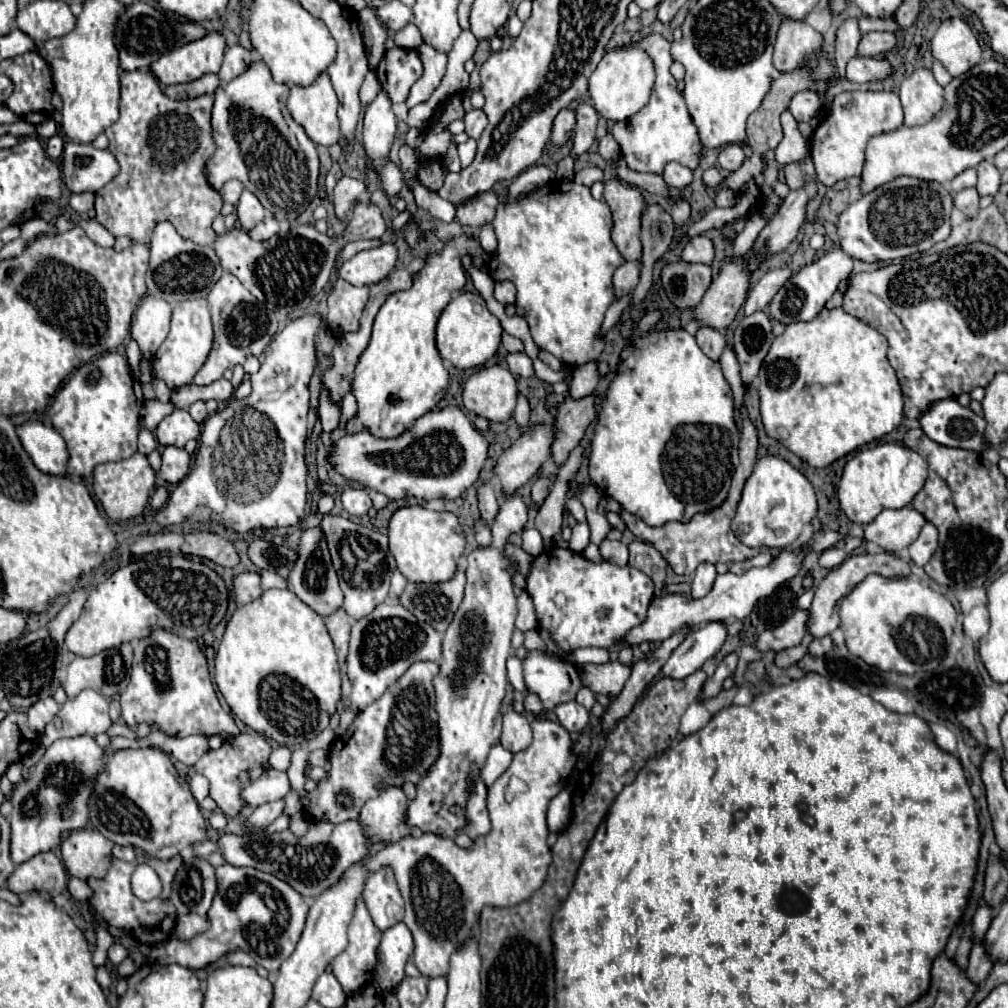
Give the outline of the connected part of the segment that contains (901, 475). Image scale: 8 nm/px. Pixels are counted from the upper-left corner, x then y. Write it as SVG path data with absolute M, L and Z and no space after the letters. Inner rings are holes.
M880 443L872 449L862 449L858 451L846 465L844 465L844 473L842 479L838 483L838 501L840 501L840 509L846 513L846 517L854 523L870 523L882 509L900 509L906 507L914 495L922 489L924 481L928 477L928 463L924 461L924 457L920 457L916 451L900 445L900 443Z

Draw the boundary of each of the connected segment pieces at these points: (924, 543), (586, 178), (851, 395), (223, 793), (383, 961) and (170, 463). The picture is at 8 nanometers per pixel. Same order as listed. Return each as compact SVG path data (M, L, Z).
M924 523L918 539L908 547L908 553L910 553L910 559L918 567L922 567L928 563L928 559L936 551L936 547L938 547L938 529L932 523Z
M586 167L586 169L582 169L582 171L578 171L578 173L576 173L574 181L576 181L576 183L580 183L580 185L590 187L592 183L602 181L602 169L598 169L598 167Z
M842 307L822 309L806 323L786 325L786 331L774 339L758 373L760 411L766 433L812 467L828 467L850 451L894 431L904 421L904 395L886 351L886 337Z
M240 733L228 741L222 743L220 749L208 751L206 757L200 759L196 765L196 771L202 773L210 781L210 797L216 801L216 805L226 813L226 815L238 815L242 805L240 805L240 789L248 785L252 777L258 777L268 769L268 755L272 747L268 745L266 737L254 733Z
M404 923L384 931L376 965L376 981L384 991L394 991L396 985L404 979L404 965L410 959L412 949L412 935Z
M166 447L162 451L162 469L160 475L168 483L178 483L186 477L190 469L190 455L180 447Z

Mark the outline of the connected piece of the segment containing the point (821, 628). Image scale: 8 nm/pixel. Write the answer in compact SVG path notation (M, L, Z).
M862 553L862 555L852 555L848 557L842 565L838 565L836 569L832 569L824 581L818 585L816 593L814 593L814 599L812 599L812 605L810 605L810 625L808 625L808 631L814 635L814 637L824 637L824 635L831 634L840 625L840 617L836 610L838 603L842 597L846 597L858 583L864 581L864 577L872 575L872 573L880 573L884 577L908 577L910 575L910 567L904 559L900 557L894 557L892 553L878 553L878 555L870 555L870 553Z

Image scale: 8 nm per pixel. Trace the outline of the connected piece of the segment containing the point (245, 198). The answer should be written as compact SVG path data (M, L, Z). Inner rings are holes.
M244 191L240 197L240 203L236 205L238 211L238 221L242 225L242 229L252 229L252 225L260 223L266 217L266 209L262 207L262 203L258 201L258 197L252 191Z

